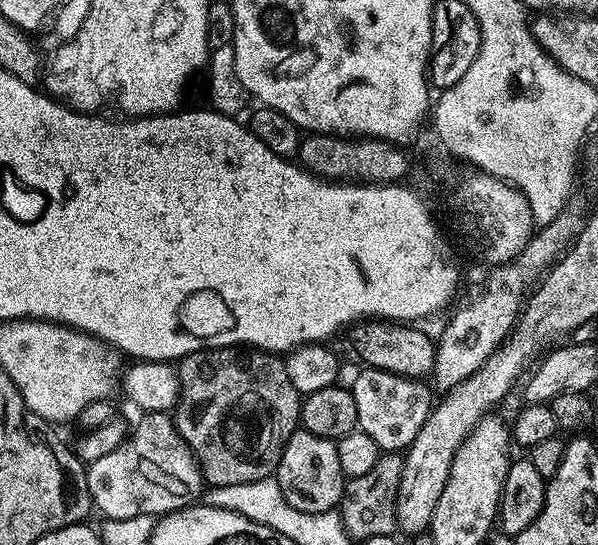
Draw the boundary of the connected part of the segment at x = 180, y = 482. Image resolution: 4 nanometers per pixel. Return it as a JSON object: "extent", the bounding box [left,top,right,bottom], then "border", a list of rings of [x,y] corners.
{"extent":[84,412,203,520],"border":[[[146,412],[140,419],[118,448],[88,465],[84,473],[88,499],[96,511],[98,508],[102,512],[102,517],[111,520],[136,516],[160,518],[190,507],[200,497],[197,495],[201,488],[203,492],[201,468],[177,433],[172,415]]]}

